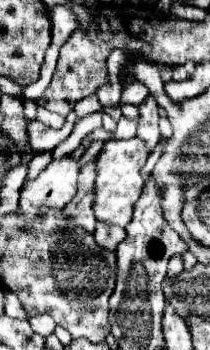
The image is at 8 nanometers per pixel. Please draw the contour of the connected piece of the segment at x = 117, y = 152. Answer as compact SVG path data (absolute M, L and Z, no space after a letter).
M134 137L134 139L110 139L104 143L100 157L98 157L98 177L96 177L96 201L94 201L94 215L98 221L104 223L112 223L112 225L120 225L126 227L132 219L132 209L134 203L138 201L140 193L142 193L142 167L148 159L148 151L140 151L144 147L142 139Z

